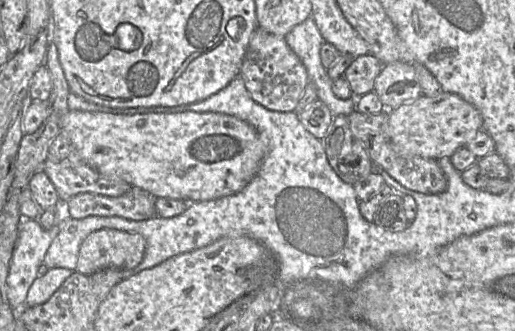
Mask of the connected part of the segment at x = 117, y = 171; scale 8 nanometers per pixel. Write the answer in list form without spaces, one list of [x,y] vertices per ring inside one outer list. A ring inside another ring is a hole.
[[[69,110],[63,119],[62,131],[70,139],[72,148],[99,174],[124,181],[156,198],[188,203],[210,201],[242,191],[258,172],[265,155],[265,145],[249,123],[216,112],[123,115]]]

